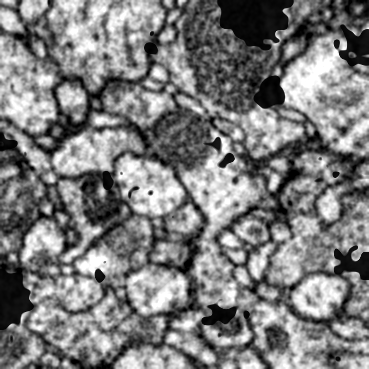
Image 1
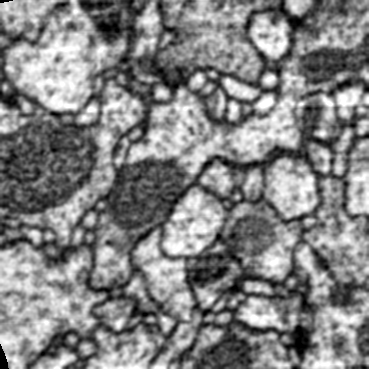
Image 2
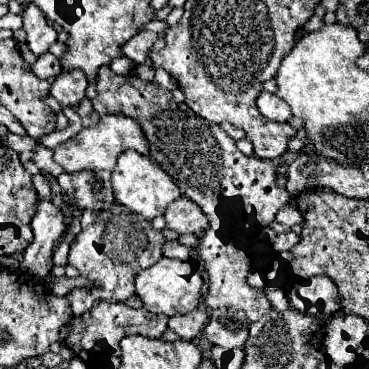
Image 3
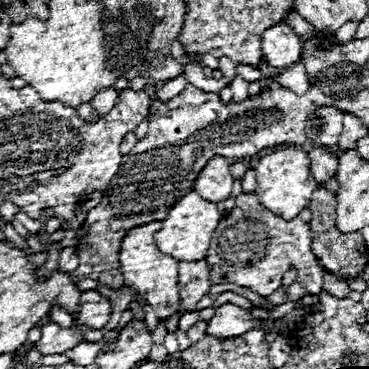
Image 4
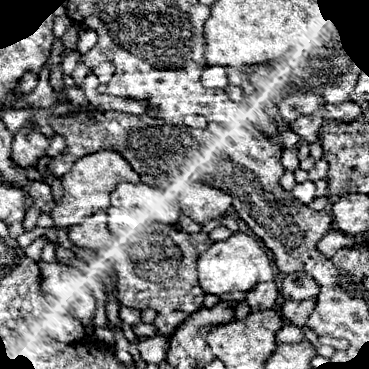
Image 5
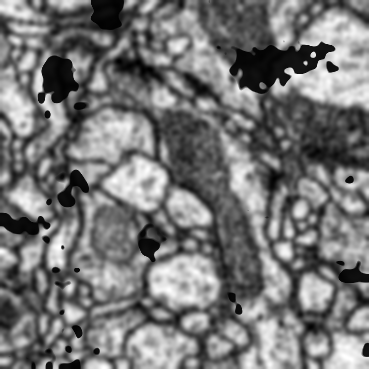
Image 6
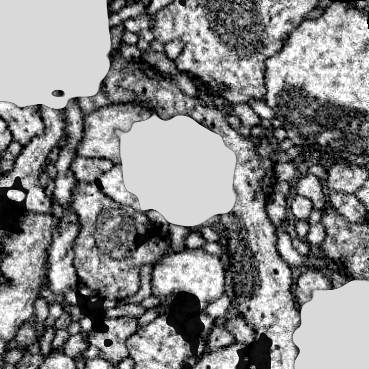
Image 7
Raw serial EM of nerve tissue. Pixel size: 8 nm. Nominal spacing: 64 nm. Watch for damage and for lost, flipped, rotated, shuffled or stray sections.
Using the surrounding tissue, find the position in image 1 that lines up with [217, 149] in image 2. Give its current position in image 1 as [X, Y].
[213, 223]

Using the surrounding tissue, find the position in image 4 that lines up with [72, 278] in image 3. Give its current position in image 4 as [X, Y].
[288, 287]

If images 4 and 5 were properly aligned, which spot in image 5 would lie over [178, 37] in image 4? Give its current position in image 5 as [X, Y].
[323, 116]

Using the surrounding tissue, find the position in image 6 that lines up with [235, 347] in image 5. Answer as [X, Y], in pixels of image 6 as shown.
[145, 354]

